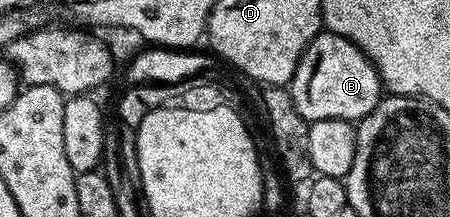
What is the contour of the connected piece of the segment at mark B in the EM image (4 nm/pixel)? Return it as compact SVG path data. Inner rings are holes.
M320 31L301 55L297 63L295 73L289 82L293 107L301 111L301 115L308 121L320 121L321 119L341 119L358 123L384 96L383 82L379 80L379 72L375 69L375 62L366 57L351 41L350 37L342 37L333 31Z

